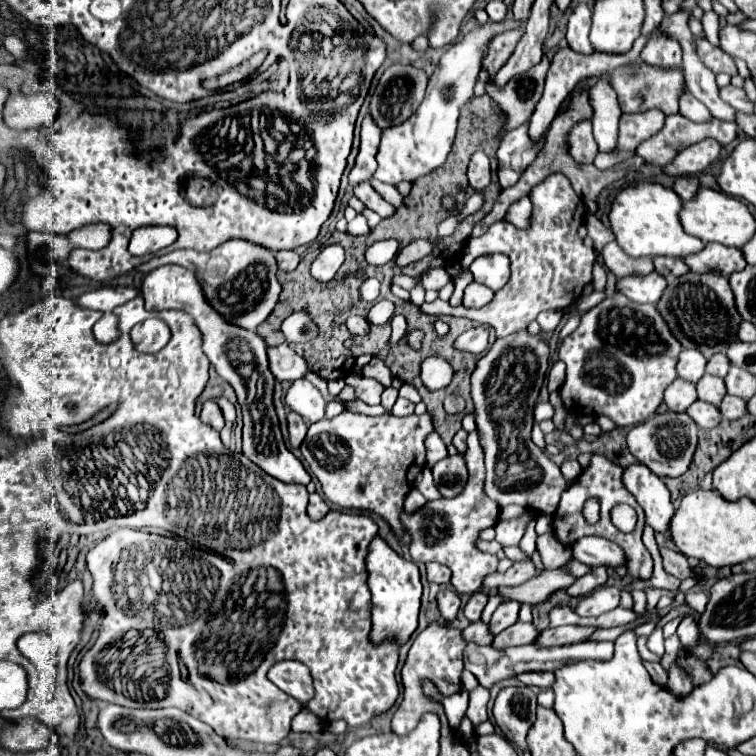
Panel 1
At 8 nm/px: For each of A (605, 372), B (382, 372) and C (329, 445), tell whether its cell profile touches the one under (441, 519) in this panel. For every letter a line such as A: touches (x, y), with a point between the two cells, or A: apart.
A: apart
B: apart
C: touches (402, 522)

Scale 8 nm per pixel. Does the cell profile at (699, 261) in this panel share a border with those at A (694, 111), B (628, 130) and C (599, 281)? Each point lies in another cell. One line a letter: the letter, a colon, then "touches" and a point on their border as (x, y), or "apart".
A: apart
B: apart
C: apart

